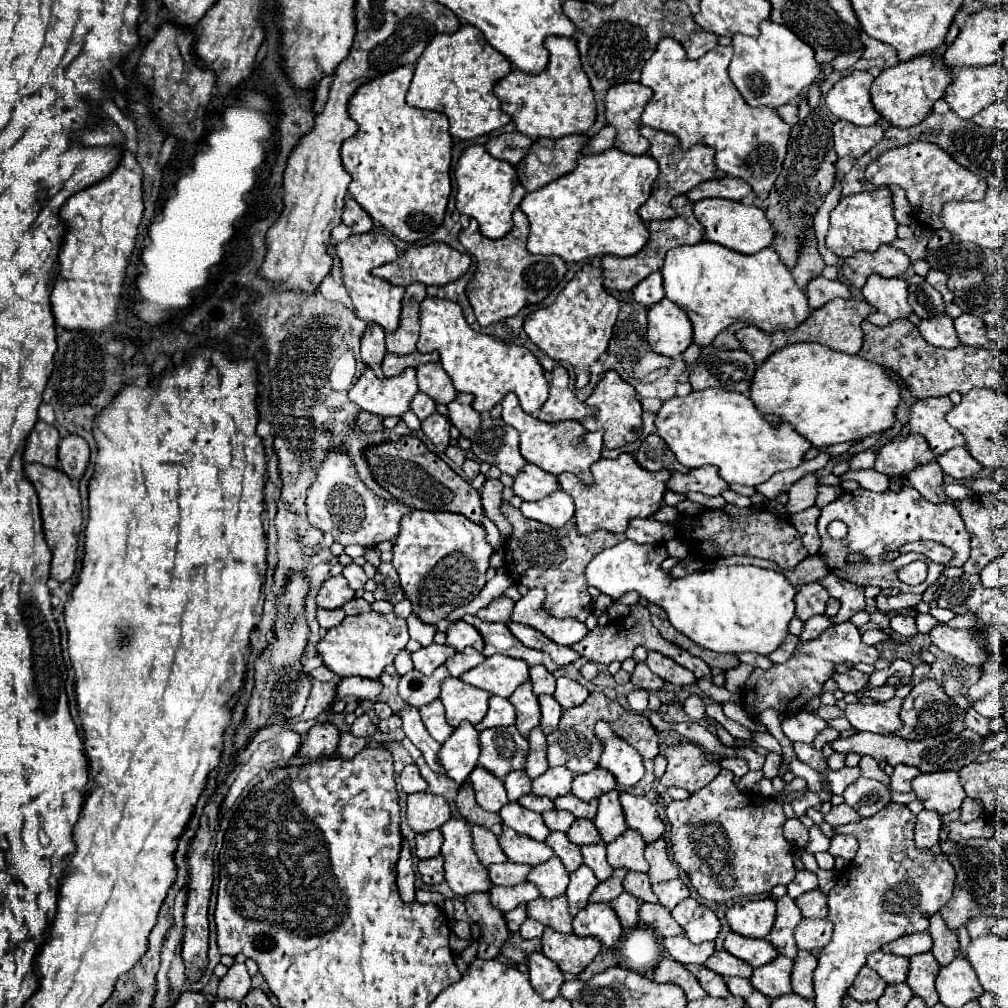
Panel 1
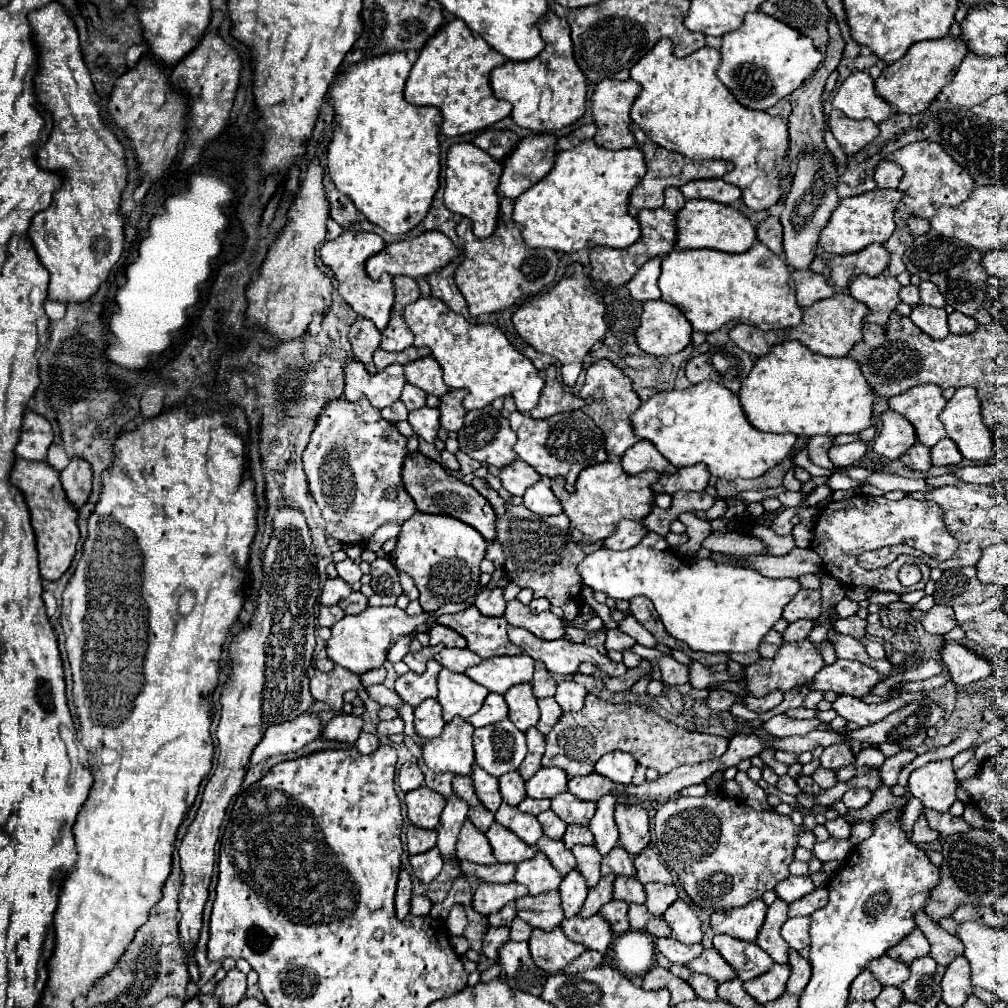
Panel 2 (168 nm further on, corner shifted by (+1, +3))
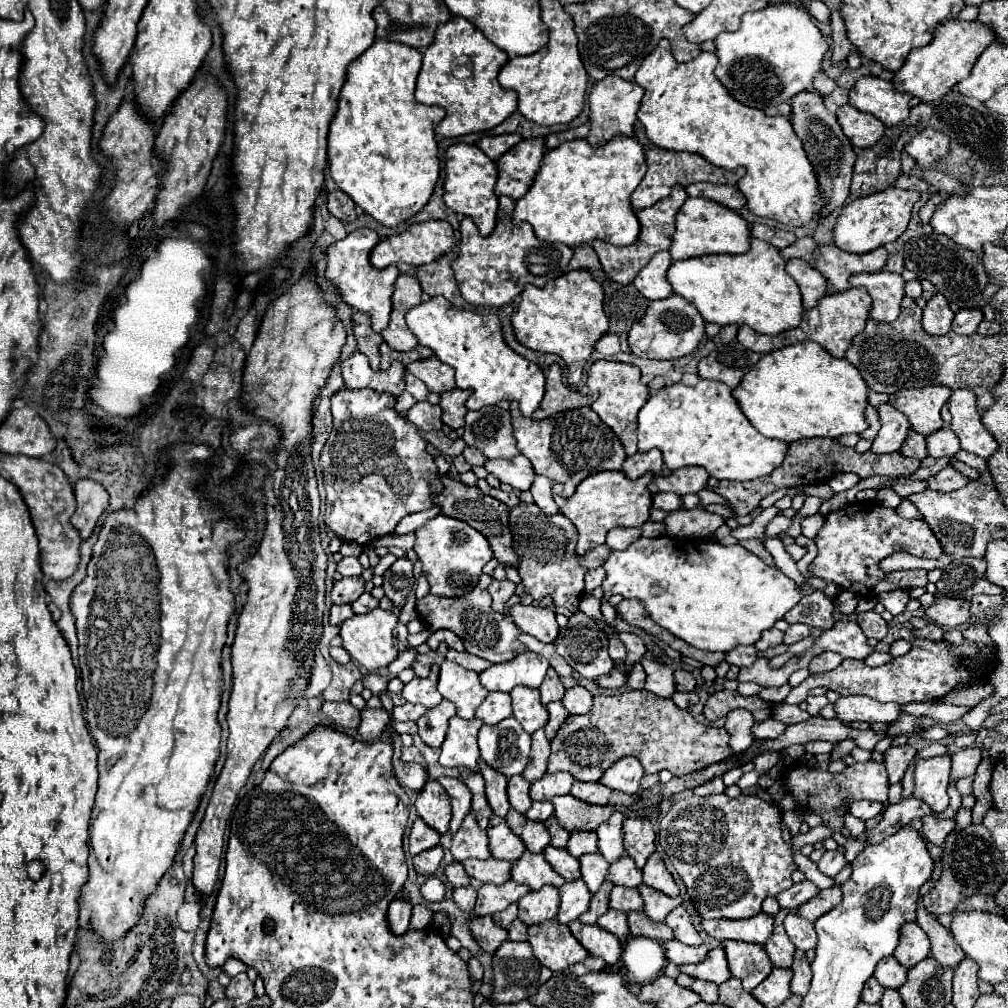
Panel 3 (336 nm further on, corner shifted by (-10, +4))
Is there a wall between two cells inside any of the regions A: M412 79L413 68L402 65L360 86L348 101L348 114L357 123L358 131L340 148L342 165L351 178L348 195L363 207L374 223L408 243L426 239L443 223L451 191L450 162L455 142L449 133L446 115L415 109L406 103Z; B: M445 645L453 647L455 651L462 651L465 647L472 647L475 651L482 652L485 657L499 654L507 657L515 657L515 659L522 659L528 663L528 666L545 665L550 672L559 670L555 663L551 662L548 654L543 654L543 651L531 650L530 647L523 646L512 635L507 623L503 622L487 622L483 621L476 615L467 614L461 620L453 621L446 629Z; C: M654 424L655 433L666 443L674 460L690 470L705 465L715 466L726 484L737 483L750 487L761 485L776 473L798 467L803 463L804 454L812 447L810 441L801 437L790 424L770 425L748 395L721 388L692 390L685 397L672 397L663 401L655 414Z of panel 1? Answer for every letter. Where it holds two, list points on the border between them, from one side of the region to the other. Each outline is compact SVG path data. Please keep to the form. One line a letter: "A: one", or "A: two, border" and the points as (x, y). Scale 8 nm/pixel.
A: one
B: two, border (461, 620), (468, 622), (477, 631), (483, 643), (482, 651)
C: one

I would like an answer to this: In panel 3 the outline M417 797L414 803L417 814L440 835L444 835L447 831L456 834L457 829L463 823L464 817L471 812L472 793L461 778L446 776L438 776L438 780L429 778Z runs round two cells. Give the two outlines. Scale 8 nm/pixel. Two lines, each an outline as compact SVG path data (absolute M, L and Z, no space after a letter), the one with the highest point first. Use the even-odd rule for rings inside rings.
M438 776L438 783L444 787L450 797L451 820L449 832L456 834L457 829L463 823L464 817L471 812L472 793L461 778Z
M429 778L417 797L414 807L419 817L440 835L449 831L450 797L438 780Z

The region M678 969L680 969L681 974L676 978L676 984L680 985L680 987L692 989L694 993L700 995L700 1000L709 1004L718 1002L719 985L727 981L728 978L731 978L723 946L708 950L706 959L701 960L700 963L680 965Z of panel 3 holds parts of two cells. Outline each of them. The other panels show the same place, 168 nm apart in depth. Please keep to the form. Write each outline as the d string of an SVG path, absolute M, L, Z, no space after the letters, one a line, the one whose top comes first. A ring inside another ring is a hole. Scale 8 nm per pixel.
M723 946L708 950L706 959L701 960L700 963L680 965L678 969L680 969L681 974L689 975L690 978L717 985L721 985L728 978L731 978Z
M680 974L676 978L676 984L680 987L692 989L694 993L700 995L700 1000L704 1003L714 1004L718 1002L718 987L716 983L701 981L700 979L690 978L689 975Z

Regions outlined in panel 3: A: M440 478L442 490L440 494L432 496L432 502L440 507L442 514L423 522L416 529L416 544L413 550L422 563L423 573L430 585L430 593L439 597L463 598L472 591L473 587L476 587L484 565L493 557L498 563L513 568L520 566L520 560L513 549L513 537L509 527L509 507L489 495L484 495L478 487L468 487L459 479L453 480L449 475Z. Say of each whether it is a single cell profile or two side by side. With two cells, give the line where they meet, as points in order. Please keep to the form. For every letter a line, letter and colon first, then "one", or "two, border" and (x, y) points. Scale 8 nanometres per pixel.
A: two, border (442, 514), (463, 520), (475, 528), (487, 541), (493, 556)

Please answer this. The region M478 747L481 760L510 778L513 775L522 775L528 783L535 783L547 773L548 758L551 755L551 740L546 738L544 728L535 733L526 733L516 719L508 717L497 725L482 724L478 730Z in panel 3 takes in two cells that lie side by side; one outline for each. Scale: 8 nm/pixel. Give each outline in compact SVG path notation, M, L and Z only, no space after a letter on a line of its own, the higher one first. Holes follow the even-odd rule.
M508 717L497 725L482 724L478 730L481 760L510 778L521 775L528 764L531 734L526 733L516 719Z
M544 728L531 733L531 751L522 777L528 783L535 783L547 773L548 758L551 755L551 740L546 738Z

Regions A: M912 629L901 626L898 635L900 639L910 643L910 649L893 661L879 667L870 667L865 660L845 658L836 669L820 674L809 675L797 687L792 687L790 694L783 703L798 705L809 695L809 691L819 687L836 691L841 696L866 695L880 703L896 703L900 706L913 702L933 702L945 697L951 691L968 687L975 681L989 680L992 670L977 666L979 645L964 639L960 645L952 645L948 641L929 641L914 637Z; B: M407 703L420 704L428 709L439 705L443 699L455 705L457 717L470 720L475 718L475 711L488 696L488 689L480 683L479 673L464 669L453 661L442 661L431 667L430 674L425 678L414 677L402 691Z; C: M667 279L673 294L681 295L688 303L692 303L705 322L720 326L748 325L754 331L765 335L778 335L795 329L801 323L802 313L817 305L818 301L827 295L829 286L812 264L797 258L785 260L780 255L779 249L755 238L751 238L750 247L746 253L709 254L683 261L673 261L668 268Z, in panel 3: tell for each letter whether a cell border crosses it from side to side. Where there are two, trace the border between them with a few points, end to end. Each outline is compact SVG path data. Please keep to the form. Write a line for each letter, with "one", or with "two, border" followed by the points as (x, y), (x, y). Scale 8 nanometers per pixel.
A: one
B: two, border (439, 664), (436, 688), (443, 698)
C: two, border (785, 260), (785, 270), (799, 288), (801, 305), (805, 309)

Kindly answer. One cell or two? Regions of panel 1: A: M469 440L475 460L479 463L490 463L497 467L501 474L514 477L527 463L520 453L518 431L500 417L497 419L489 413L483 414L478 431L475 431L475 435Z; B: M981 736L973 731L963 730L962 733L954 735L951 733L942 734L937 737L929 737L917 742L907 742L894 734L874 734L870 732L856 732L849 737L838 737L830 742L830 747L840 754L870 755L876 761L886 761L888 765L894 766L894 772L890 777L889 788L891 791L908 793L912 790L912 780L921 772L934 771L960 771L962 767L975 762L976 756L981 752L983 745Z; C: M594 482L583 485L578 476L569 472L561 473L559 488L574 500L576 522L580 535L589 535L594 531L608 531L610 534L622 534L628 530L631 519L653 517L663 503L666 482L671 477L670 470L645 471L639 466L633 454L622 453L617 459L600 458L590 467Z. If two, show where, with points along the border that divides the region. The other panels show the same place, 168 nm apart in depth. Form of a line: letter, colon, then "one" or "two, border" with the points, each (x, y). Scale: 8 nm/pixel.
A: one
B: two, border (894, 766), (898, 763), (910, 764), (916, 766), (921, 771)
C: one

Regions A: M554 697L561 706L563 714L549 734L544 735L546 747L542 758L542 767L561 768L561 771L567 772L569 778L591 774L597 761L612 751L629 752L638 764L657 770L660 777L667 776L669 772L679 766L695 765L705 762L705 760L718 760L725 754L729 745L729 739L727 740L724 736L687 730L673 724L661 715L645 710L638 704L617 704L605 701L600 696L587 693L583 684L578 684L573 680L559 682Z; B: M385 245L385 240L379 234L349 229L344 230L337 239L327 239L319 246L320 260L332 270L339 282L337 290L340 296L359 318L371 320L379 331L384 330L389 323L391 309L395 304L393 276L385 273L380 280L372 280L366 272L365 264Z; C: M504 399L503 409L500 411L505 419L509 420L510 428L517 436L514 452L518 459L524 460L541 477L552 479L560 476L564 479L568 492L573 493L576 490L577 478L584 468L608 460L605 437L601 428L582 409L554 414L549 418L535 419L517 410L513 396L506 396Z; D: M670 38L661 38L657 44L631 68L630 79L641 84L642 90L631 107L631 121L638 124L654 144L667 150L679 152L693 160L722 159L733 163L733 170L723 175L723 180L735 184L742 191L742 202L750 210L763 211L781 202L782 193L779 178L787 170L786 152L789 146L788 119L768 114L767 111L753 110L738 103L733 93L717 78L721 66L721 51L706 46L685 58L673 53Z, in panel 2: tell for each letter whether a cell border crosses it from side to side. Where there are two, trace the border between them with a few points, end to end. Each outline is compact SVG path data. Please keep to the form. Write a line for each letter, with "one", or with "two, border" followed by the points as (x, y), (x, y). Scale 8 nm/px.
A: two, border (587, 693), (583, 705), (578, 710), (563, 712)
B: one
C: one
D: one

